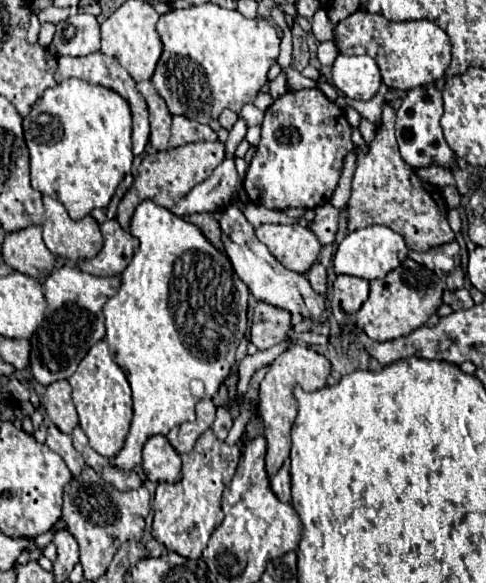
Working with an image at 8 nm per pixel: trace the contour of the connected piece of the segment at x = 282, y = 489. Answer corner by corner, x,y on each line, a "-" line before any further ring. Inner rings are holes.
286,461
274,477
270,477
270,487
280,501
290,503
290,461

